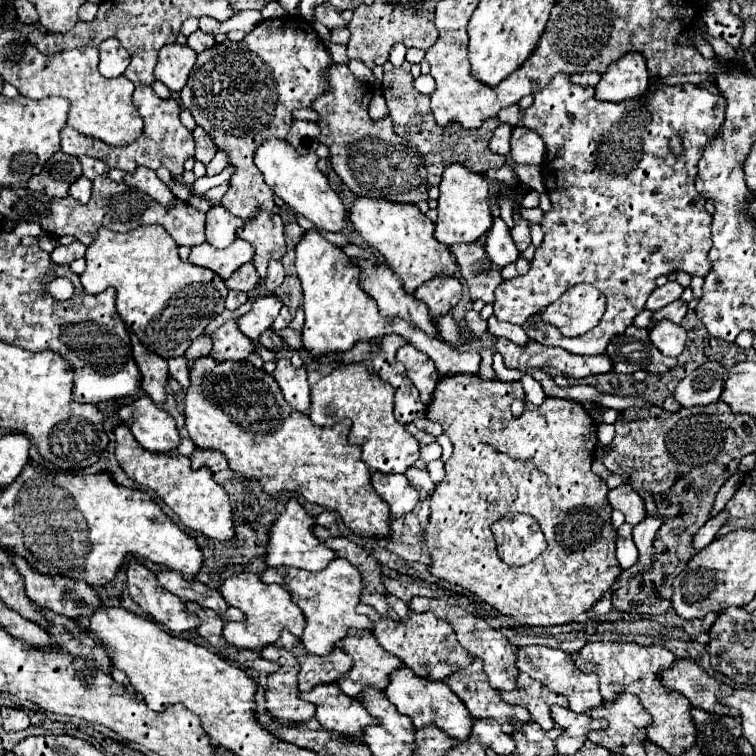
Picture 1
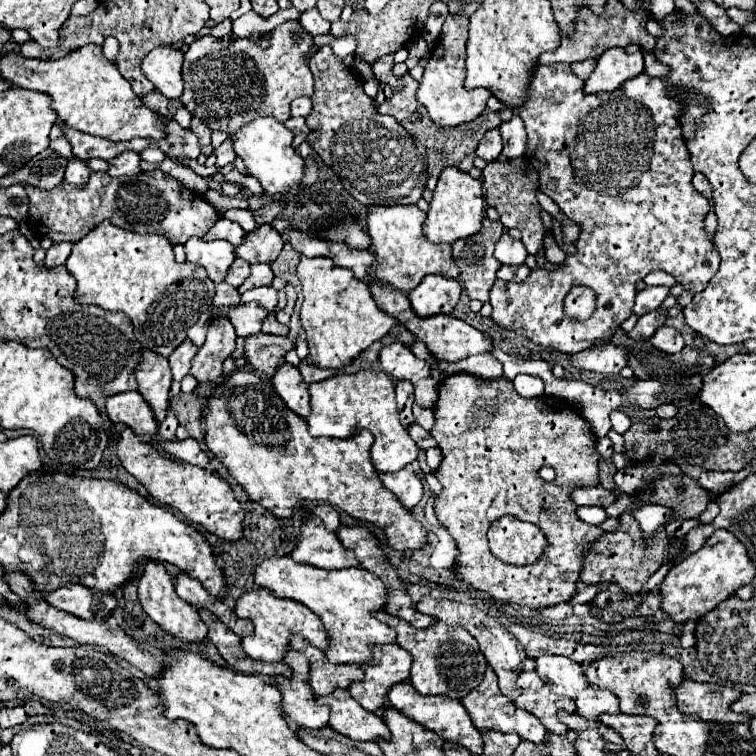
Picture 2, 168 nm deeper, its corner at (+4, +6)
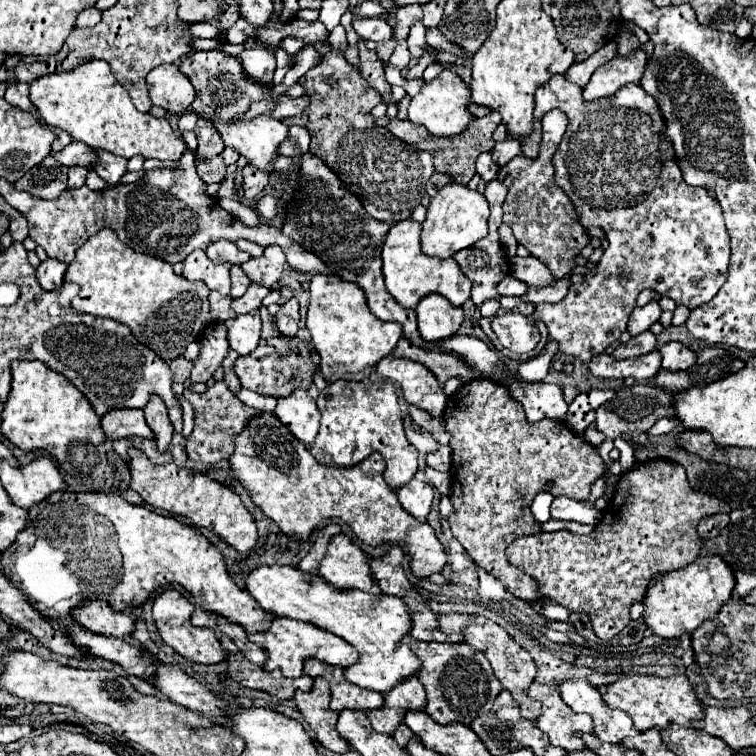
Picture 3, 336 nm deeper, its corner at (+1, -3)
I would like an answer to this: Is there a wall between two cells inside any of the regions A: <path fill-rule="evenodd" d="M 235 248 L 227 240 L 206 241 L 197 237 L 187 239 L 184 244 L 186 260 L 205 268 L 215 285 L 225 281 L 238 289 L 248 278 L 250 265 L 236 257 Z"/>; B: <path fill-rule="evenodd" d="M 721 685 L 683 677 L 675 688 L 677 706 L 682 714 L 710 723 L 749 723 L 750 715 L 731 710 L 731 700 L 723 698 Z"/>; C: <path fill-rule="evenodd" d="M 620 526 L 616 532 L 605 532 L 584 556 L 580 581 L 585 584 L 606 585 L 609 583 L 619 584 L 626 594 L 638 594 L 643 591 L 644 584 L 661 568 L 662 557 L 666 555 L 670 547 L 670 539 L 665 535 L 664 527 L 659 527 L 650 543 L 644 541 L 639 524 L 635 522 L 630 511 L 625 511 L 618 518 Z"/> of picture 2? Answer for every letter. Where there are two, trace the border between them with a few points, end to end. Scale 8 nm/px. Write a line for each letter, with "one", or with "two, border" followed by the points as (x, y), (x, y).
A: two, border (236, 257), (226, 271), (224, 280)
B: one
C: one

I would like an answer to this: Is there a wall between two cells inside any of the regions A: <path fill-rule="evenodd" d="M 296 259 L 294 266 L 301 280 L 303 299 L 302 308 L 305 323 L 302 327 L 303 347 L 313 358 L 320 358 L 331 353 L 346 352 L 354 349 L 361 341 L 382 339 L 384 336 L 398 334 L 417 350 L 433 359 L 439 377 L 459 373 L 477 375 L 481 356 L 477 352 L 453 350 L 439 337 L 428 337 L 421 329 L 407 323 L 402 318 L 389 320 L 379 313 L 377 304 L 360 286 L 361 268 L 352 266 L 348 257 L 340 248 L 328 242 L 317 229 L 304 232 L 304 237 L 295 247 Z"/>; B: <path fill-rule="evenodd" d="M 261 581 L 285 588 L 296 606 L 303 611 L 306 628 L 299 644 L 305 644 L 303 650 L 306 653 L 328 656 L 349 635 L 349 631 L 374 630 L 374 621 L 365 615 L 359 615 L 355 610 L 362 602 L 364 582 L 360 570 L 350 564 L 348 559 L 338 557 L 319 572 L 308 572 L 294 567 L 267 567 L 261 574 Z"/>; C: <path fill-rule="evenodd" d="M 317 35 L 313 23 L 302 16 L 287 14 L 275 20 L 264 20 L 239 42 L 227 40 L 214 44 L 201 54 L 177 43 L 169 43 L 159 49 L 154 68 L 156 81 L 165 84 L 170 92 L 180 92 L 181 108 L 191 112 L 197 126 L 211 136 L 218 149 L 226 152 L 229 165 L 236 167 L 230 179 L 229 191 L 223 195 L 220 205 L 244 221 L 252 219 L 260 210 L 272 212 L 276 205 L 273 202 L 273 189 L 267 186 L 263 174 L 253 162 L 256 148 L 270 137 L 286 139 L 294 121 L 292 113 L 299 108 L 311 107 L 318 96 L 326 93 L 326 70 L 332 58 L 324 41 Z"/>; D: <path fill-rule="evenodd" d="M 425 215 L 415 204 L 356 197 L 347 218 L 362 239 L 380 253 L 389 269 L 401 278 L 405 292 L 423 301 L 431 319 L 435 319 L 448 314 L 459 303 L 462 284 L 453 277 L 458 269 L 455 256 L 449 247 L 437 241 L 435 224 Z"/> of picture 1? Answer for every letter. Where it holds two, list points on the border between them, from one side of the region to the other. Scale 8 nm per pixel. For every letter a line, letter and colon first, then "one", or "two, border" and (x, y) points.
A: one
B: one
C: two, border (198, 54), (188, 73), (180, 91)
D: two, border (452, 277), (443, 275), (432, 277), (425, 281), (414, 294)

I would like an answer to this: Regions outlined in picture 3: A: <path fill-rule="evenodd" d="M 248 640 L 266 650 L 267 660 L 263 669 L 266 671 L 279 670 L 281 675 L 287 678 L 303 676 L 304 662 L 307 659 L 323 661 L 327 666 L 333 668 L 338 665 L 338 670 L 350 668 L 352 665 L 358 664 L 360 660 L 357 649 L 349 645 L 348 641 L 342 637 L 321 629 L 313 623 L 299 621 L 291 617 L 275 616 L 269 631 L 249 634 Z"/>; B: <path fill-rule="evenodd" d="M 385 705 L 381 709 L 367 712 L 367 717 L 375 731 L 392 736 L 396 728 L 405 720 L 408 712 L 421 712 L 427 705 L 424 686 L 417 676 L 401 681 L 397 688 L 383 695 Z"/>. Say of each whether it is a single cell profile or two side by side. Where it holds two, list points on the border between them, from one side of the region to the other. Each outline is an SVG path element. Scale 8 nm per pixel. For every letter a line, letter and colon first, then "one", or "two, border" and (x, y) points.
A: one
B: one

